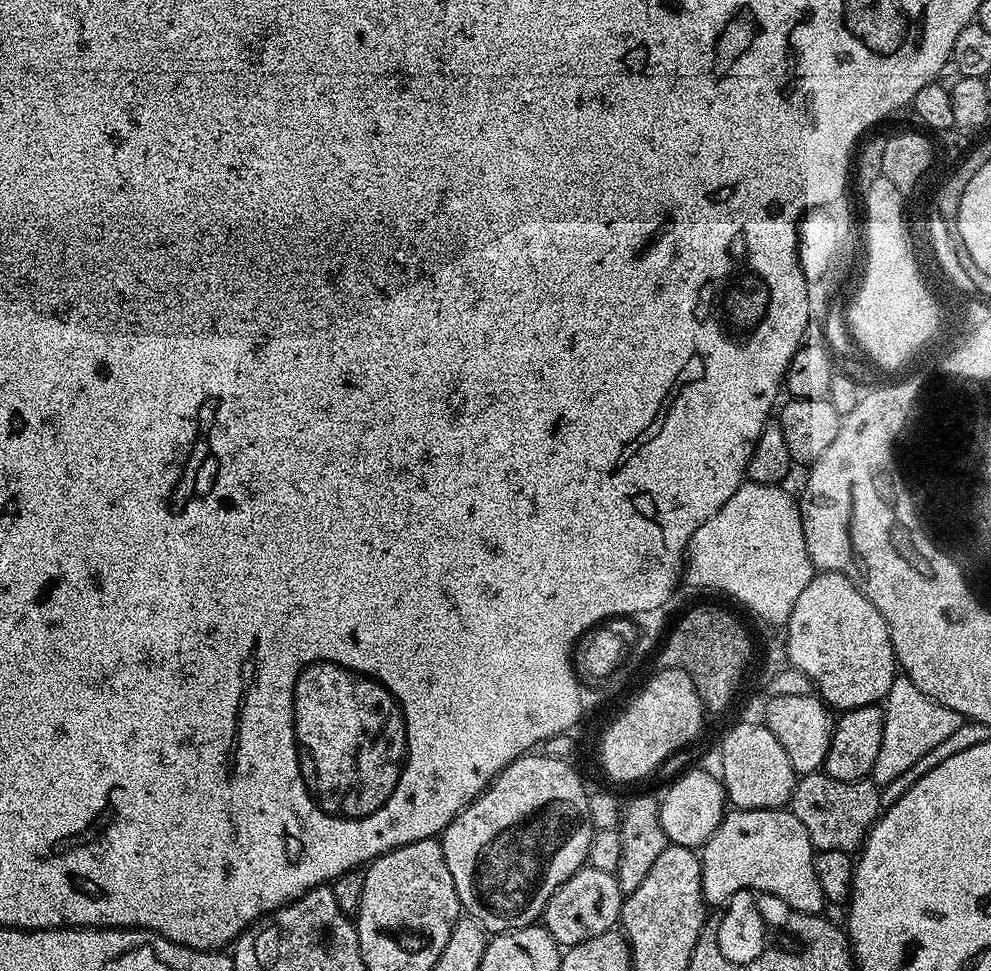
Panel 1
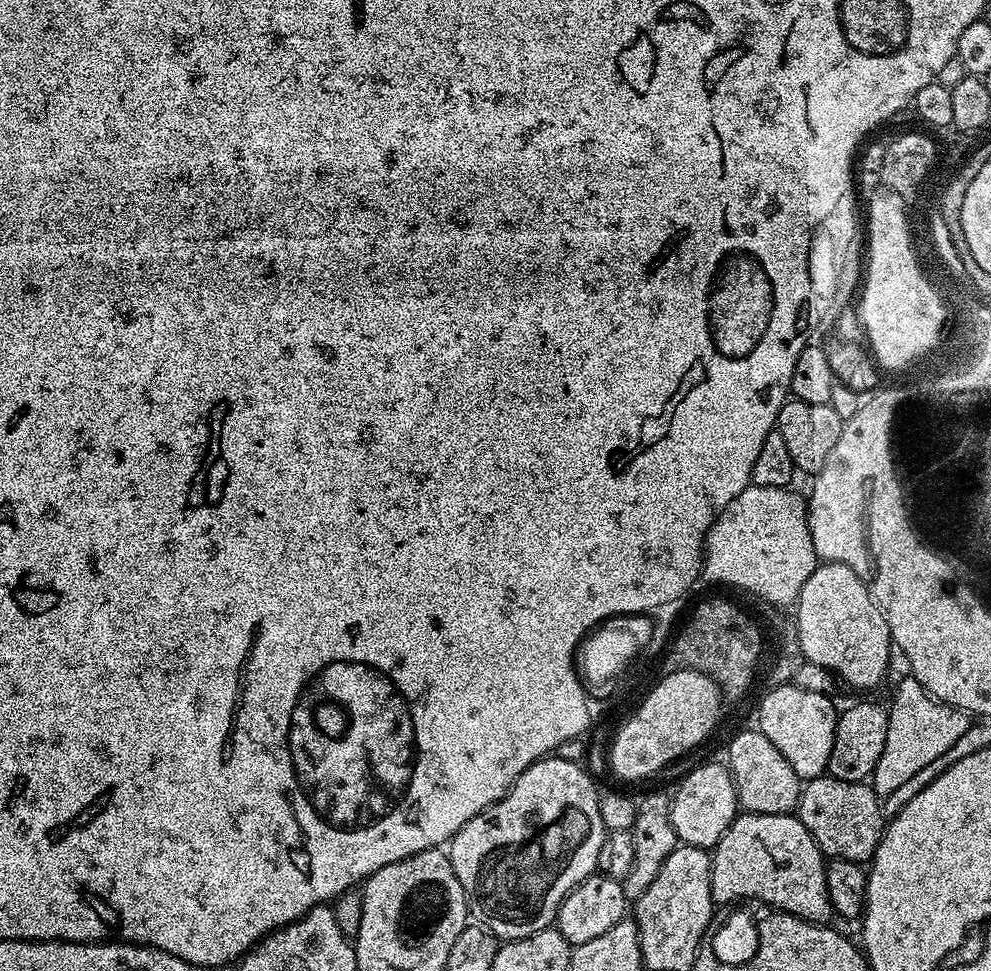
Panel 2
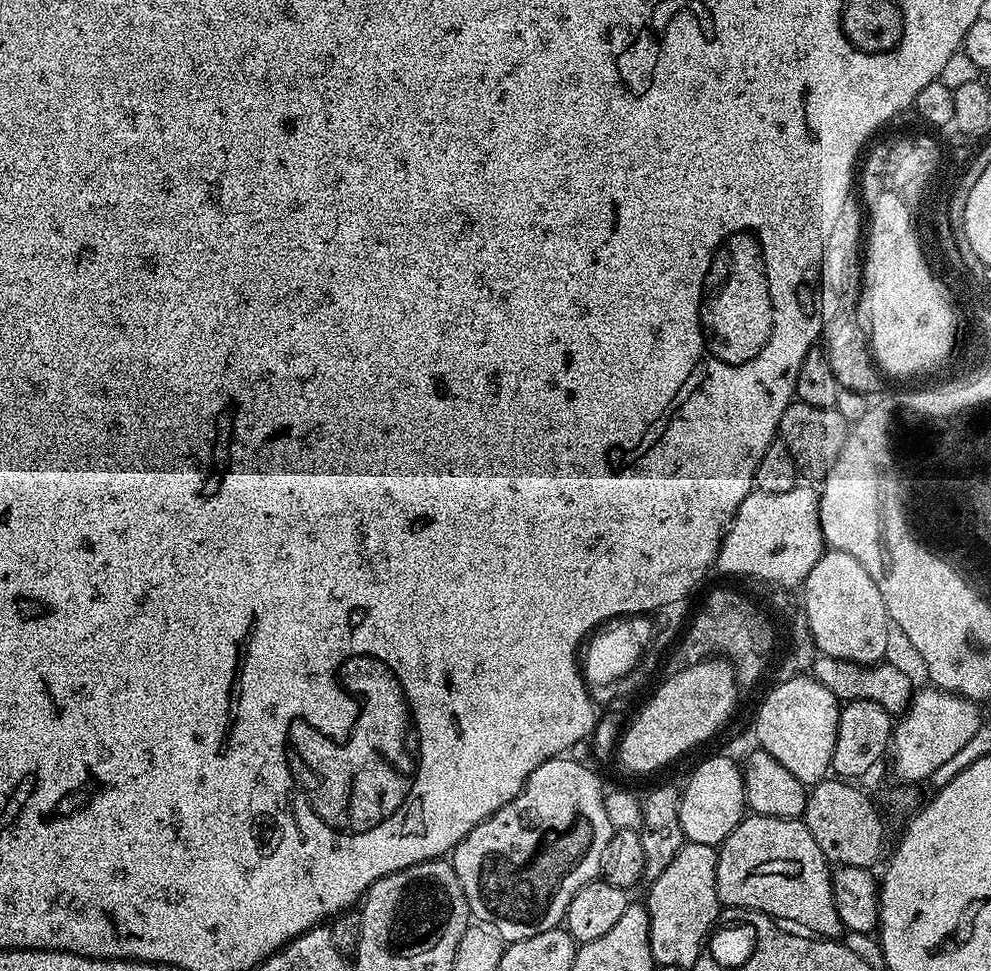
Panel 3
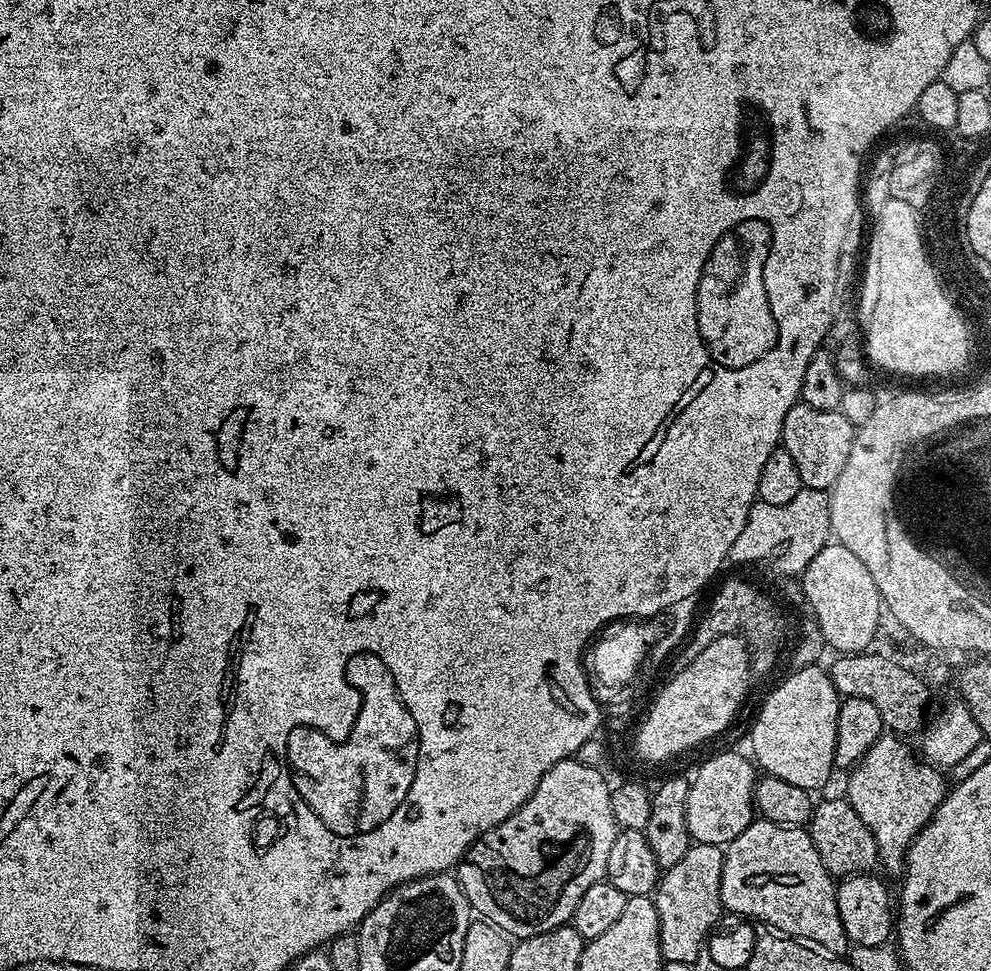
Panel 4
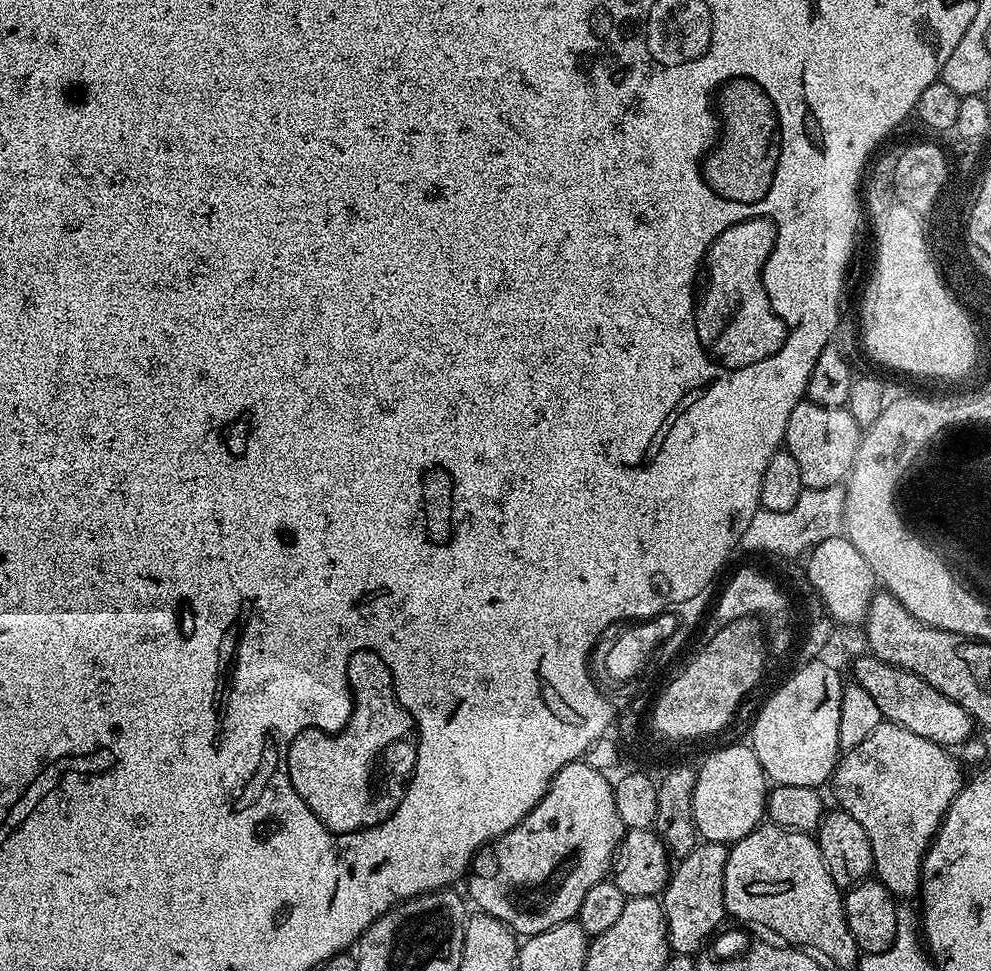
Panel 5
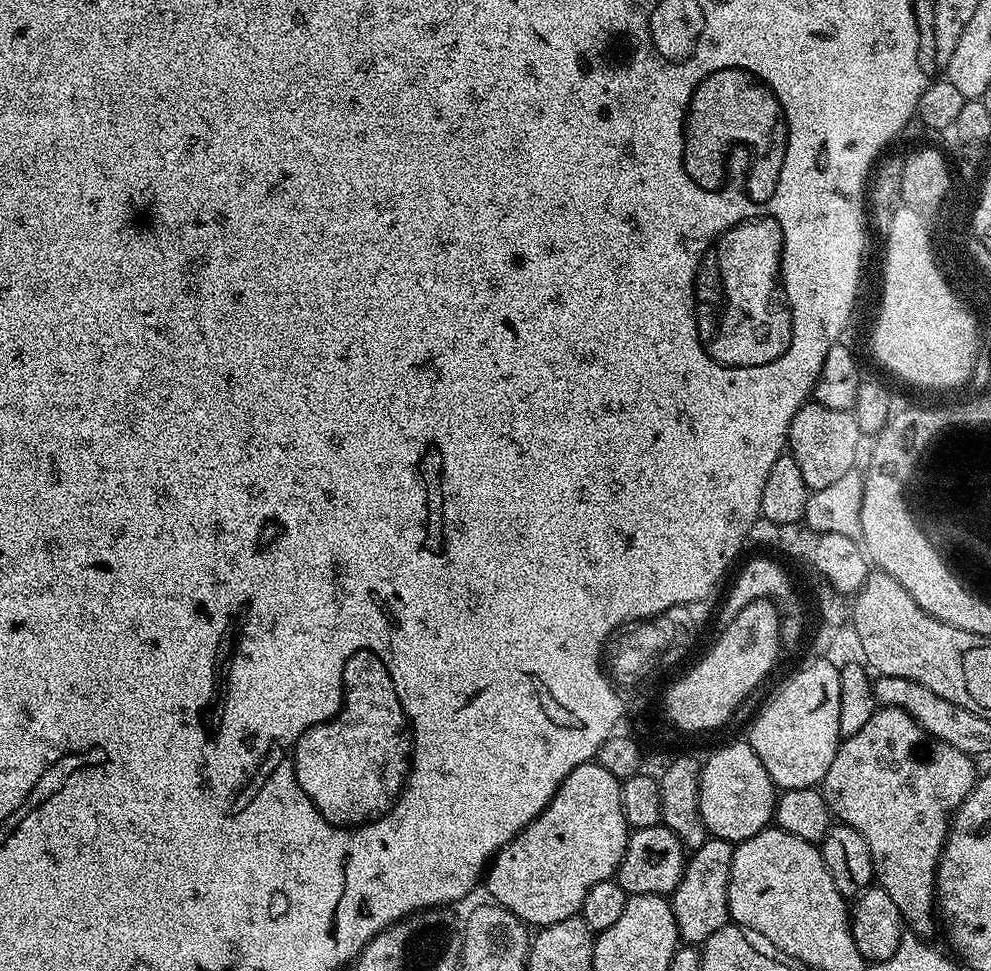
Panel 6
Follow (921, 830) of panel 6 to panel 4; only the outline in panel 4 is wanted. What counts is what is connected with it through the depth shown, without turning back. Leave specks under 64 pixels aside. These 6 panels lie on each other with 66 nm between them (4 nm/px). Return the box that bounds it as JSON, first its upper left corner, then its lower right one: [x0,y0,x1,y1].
[846,734,950,874]

